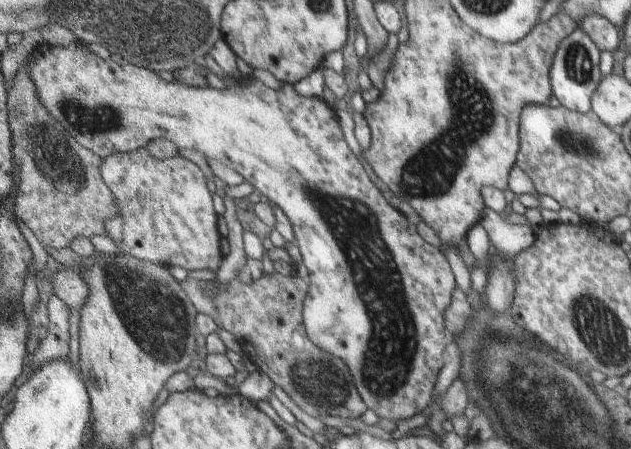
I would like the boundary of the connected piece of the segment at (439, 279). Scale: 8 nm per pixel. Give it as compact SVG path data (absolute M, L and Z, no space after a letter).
M43 43L34 55L28 57L28 69L30 77L38 90L38 97L44 103L44 107L52 113L52 117L66 127L71 135L82 143L87 150L96 153L101 158L110 157L118 153L132 153L142 147L147 147L154 139L170 139L179 148L194 149L204 154L205 158L216 159L223 165L232 168L240 174L248 184L252 185L260 192L262 199L274 203L280 207L293 224L296 237L296 245L302 253L302 264L307 270L309 285L308 297L304 299L304 309L302 309L302 319L306 327L308 339L322 351L338 357L349 369L350 375L354 375L354 384L358 392L361 393L362 400L366 407L378 418L385 418L390 421L400 421L406 417L412 417L416 413L421 413L430 401L432 387L436 383L436 375L442 367L442 353L444 353L444 321L442 313L450 303L450 293L454 289L454 277L452 271L446 263L445 257L436 247L428 245L426 241L420 239L416 233L415 225L412 225L396 211L392 209L386 199L380 195L380 191L372 185L368 175L362 171L362 165L356 161L352 151L348 149L338 121L328 105L324 105L322 98L304 97L300 95L294 86L284 84L282 89L270 89L255 77L253 80L240 78L237 84L226 86L225 89L214 89L214 87L190 87L184 83L176 81L168 83L160 79L160 75L152 69L144 69L132 63L120 65L111 60L104 60L93 55L84 43L72 45L63 51L56 46Z

